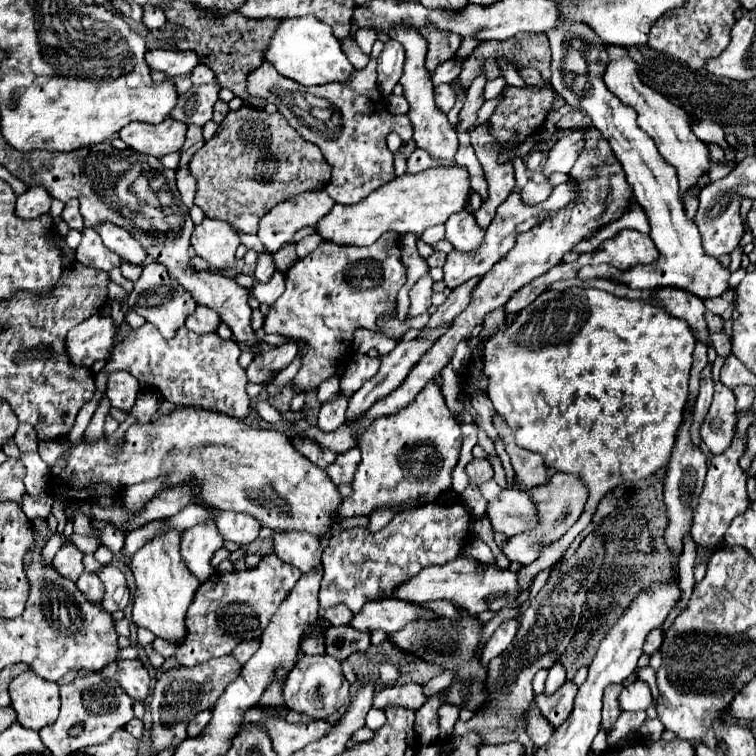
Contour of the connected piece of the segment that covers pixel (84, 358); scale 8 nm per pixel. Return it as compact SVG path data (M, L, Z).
M100 311L76 325L68 337L66 347L74 365L90 367L98 359L108 359L114 347L116 323L112 317L104 317Z

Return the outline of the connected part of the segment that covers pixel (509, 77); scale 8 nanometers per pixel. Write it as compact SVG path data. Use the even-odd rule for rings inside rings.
M505 57L498 59L498 65L501 70L501 76L506 79L508 85L516 87L526 87L525 81L519 76L518 72L512 65L508 65Z

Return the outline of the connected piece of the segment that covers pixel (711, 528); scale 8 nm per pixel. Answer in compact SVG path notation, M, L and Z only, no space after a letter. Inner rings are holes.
M750 407L748 413L742 413L738 416L737 435L734 437L731 446L722 455L714 455L710 459L704 491L700 495L698 507L694 509L694 523L692 523L692 539L694 539L696 545L700 545L704 549L716 549L718 545L722 545L724 533L726 533L728 525L732 523L732 519L742 515L750 505L750 499L748 499L748 493L746 493L748 475L740 467L738 461L744 453L747 429L753 423L753 407Z

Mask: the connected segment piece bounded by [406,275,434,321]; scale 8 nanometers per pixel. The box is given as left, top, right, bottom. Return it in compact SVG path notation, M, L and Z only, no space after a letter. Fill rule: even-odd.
M424 275L424 277L412 287L412 291L410 291L410 309L408 309L406 321L428 311L428 307L432 305L432 301L430 301L432 283L434 283L434 281L430 279L430 275Z

